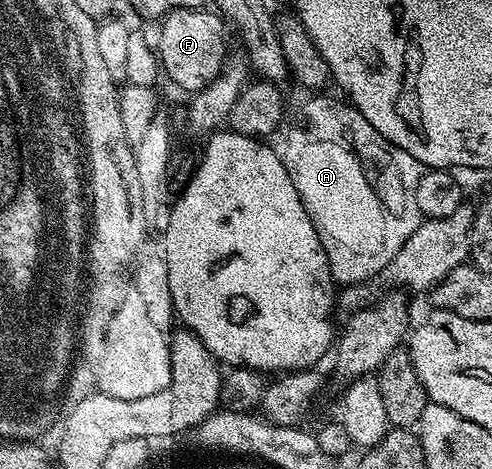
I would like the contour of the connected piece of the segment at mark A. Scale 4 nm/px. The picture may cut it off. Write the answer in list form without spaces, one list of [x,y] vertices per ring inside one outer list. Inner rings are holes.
[[[306,144],[306,148],[294,148],[294,152],[284,152],[286,169],[292,178],[292,186],[296,186],[296,194],[300,194],[300,202],[304,210],[308,210],[308,218],[312,218],[312,226],[316,226],[316,234],[322,243],[324,254],[330,263],[330,275],[342,286],[358,286],[361,280],[374,276],[386,267],[386,252],[382,252],[382,208],[378,208],[380,198],[370,196],[370,188],[366,188],[366,180],[362,180],[362,172],[358,172],[358,164],[342,152],[342,148],[334,148],[334,144]]]

